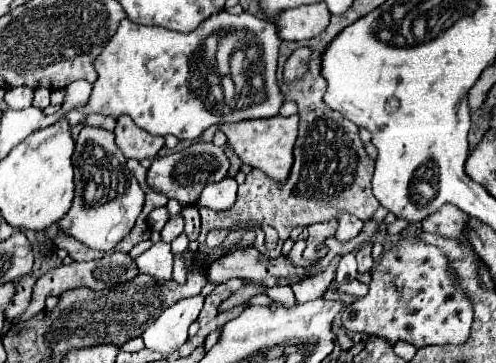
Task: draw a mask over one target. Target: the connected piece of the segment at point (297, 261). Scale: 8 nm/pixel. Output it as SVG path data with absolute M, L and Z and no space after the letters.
M298 240L294 242L292 250L288 252L286 258L290 258L290 262L294 262L294 266L308 266L308 262L302 258L302 250L306 248L306 240Z

